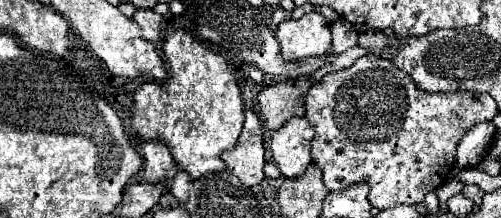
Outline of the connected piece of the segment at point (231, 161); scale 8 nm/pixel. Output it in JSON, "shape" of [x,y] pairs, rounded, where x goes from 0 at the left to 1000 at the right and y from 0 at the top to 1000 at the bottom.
{"shape":[[[497,486],[489,505],[489,578],[477,624],[477,651],[465,688],[441,697],[445,743],[489,853],[517,844],[529,752],[529,670],[525,670],[525,560],[513,532],[513,505]]]}

